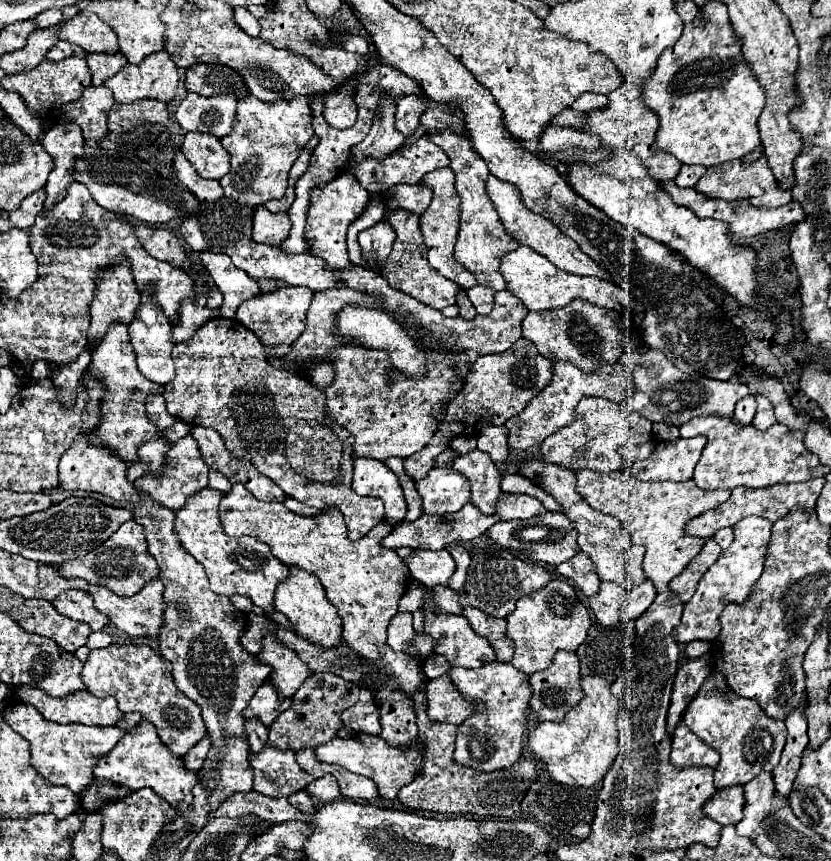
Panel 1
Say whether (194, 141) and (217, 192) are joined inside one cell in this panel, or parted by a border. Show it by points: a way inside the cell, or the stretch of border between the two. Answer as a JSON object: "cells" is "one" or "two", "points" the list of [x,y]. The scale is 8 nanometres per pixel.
{"cells":"two","points":[[180,151],[193,165],[194,171],[197,171],[199,176],[219,181]]}

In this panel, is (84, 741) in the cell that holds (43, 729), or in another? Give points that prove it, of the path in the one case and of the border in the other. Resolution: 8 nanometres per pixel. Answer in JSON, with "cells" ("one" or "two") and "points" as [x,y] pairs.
{"cells":"one","points":[[78,737]]}

